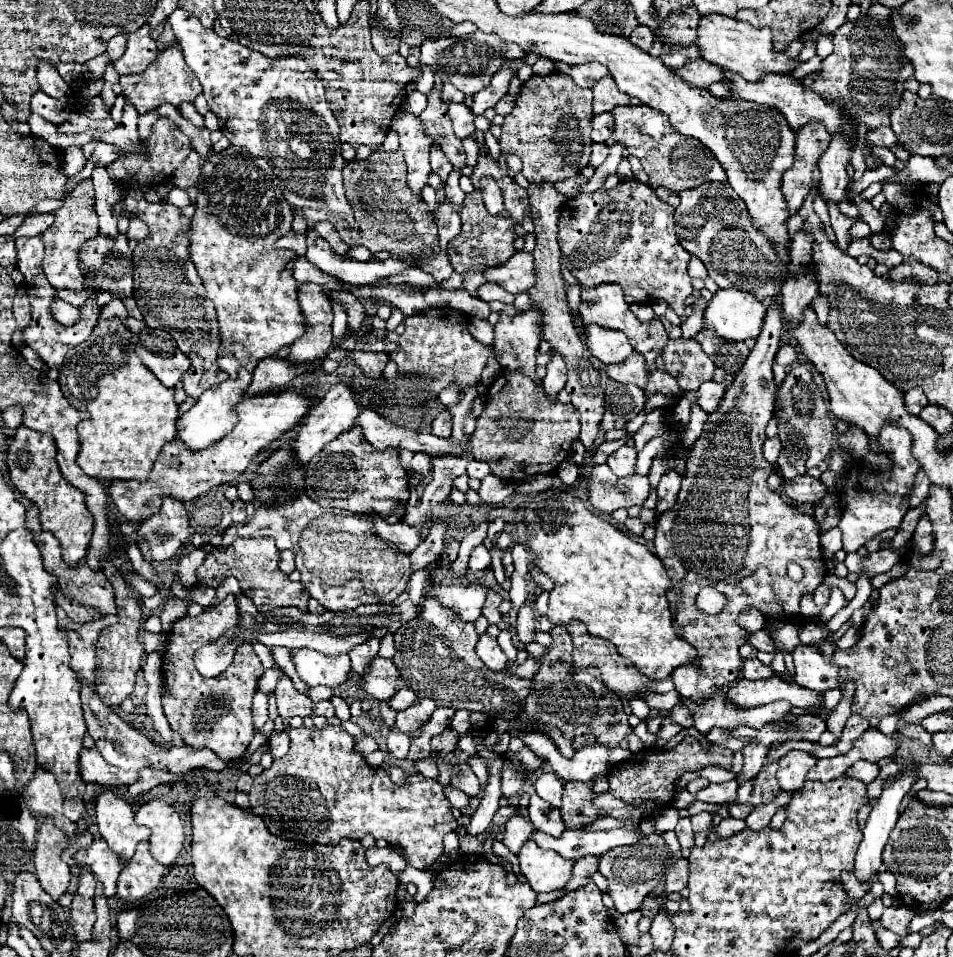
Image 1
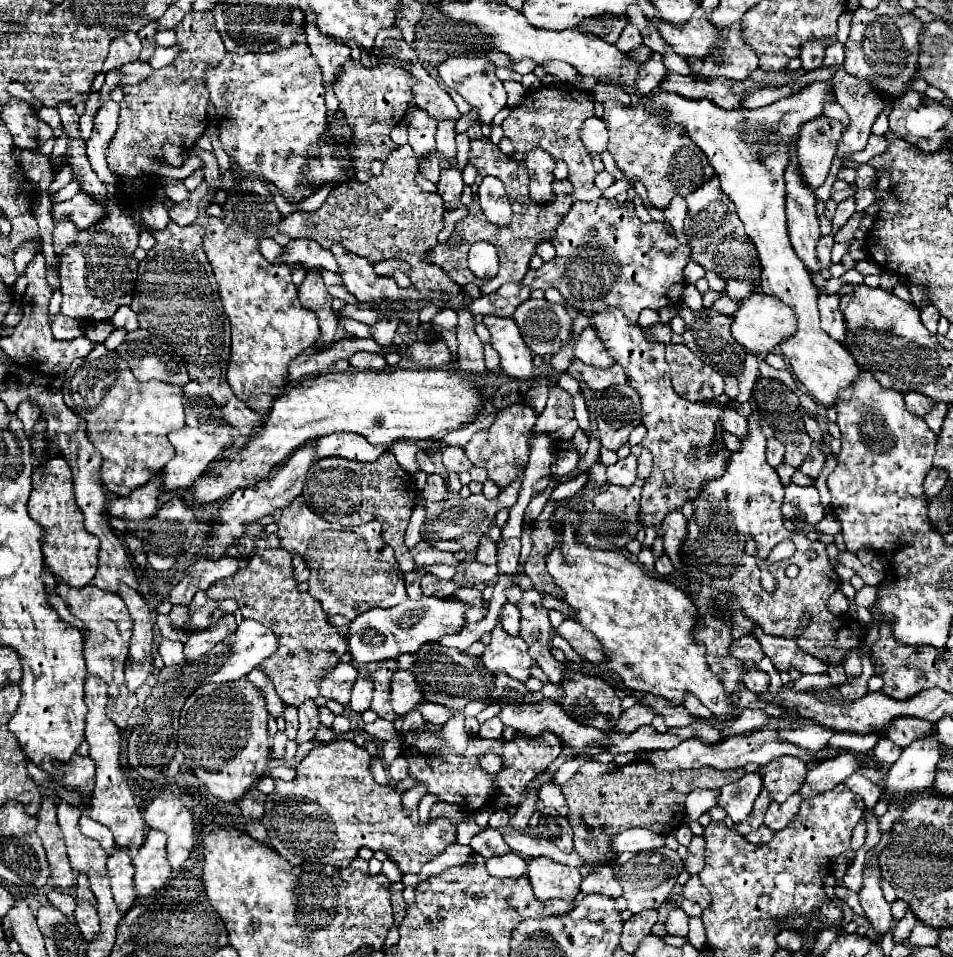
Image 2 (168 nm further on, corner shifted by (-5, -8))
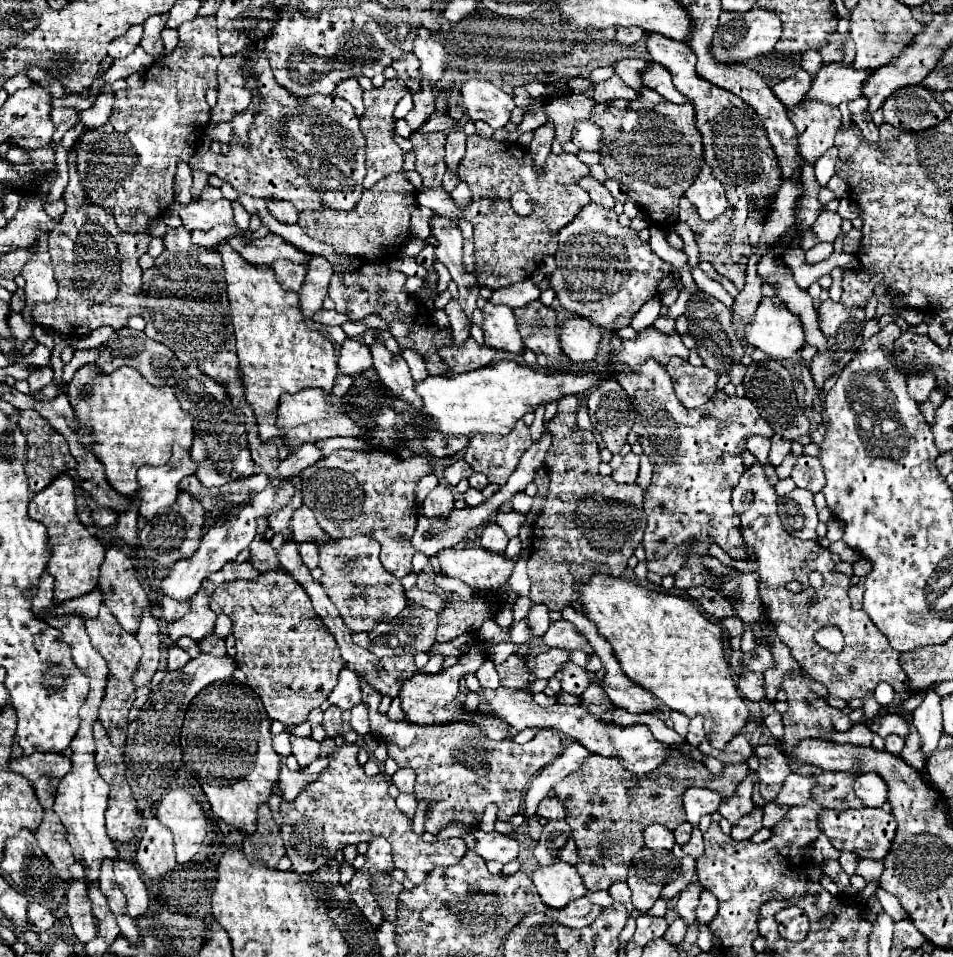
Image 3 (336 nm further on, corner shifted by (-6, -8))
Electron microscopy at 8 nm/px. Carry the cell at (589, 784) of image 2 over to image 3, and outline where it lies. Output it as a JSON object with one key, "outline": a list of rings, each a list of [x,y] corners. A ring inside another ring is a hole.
{"outline":[[[673,752],[673,756],[657,768],[657,772],[645,776],[625,770],[617,758],[591,754],[577,772],[553,786],[555,798],[567,812],[565,822],[571,826],[571,836],[579,850],[577,872],[583,878],[585,888],[589,892],[597,892],[607,890],[613,882],[627,882],[627,870],[633,856],[643,848],[641,832],[649,824],[657,822],[665,822],[667,828],[677,828],[685,820],[683,792],[689,786],[715,790],[725,800],[733,796],[737,784],[741,784],[747,774],[749,766],[747,762],[741,762],[725,766],[723,776],[717,778],[709,774],[703,764],[697,764],[697,760],[689,760],[689,756],[681,756],[681,752]]]}

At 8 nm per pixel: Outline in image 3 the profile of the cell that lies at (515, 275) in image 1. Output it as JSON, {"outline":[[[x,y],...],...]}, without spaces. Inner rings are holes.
{"outline":[[[589,204],[577,214],[577,218],[571,224],[567,224],[561,230],[561,234],[567,234],[567,268],[557,268],[551,274],[551,286],[555,288],[555,294],[559,296],[559,302],[563,308],[607,330],[629,326],[633,314],[657,294],[655,292],[657,284],[671,272],[671,264],[661,260],[647,242],[641,242],[641,238],[637,236],[633,228],[623,228],[617,222],[615,210]],[[625,266],[629,266],[631,270],[629,272],[623,270]]]}

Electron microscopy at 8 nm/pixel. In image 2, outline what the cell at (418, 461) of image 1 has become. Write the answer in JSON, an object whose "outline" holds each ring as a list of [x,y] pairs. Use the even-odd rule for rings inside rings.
{"outline":[[[430,474],[428,480],[426,480],[426,486],[422,490],[422,496],[426,500],[444,500],[448,498],[448,486],[446,486],[446,480],[438,474]]]}

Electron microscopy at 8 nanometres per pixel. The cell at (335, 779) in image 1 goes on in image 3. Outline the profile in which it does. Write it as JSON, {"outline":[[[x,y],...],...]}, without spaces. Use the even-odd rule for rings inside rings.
{"outline":[[[343,744],[339,749],[329,756],[329,766],[321,772],[321,780],[309,784],[295,802],[281,802],[281,818],[283,818],[283,828],[281,836],[287,848],[287,856],[293,862],[295,872],[315,872],[321,866],[325,866],[331,858],[335,858],[337,850],[349,846],[349,844],[359,844],[359,842],[369,842],[373,836],[383,836],[389,840],[393,848],[393,862],[399,870],[405,872],[405,876],[417,886],[425,880],[425,876],[437,868],[437,866],[453,866],[457,864],[463,854],[465,854],[465,844],[461,838],[449,838],[445,842],[423,842],[421,836],[413,832],[413,822],[395,806],[395,800],[389,796],[387,788],[387,778],[383,774],[377,776],[365,776],[363,766],[357,762],[358,746],[355,744]]]}

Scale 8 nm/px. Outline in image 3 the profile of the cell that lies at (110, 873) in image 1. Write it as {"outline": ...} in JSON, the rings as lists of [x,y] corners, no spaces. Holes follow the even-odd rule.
{"outline":[[[117,860],[113,870],[115,870],[115,880],[127,898],[129,916],[131,918],[145,916],[149,910],[149,896],[139,870],[131,862],[123,862],[123,860]]]}

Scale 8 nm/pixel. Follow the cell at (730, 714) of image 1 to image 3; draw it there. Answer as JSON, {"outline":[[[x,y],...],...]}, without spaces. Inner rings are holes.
{"outline":[[[565,608],[563,610],[563,618],[567,622],[573,622],[577,632],[581,632],[583,636],[587,636],[589,644],[593,646],[595,654],[599,654],[603,666],[605,666],[605,676],[599,682],[605,696],[609,696],[609,700],[621,708],[627,710],[631,714],[643,714],[643,712],[653,712],[655,710],[655,696],[651,696],[647,690],[643,690],[641,686],[633,684],[619,668],[611,644],[597,632],[597,626],[585,616],[575,612],[573,608]]]}

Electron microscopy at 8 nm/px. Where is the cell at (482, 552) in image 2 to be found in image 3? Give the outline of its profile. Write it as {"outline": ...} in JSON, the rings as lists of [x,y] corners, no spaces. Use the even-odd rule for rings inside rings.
{"outline":[[[491,520],[491,524],[481,530],[481,546],[489,552],[497,552],[497,554],[505,552],[507,542],[509,542],[509,538],[507,538],[505,530],[495,520]]]}

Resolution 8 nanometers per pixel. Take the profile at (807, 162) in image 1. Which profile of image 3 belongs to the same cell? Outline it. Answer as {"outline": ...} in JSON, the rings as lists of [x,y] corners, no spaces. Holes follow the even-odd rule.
{"outline":[[[805,98],[789,108],[789,118],[797,128],[799,154],[807,162],[815,162],[833,146],[835,132],[841,126],[839,108]]]}

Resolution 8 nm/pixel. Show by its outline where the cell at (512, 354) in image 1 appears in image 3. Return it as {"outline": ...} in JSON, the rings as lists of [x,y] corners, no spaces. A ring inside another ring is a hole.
{"outline":[[[485,304],[483,306],[483,336],[485,344],[497,350],[505,350],[511,354],[523,352],[523,340],[517,332],[515,316],[511,308]]]}

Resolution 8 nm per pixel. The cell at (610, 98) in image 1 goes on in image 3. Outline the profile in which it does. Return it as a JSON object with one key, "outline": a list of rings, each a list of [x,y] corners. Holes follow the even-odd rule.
{"outline":[[[611,76],[609,80],[594,85],[595,102],[607,102],[607,100],[615,100],[615,98],[633,100],[635,96],[637,96],[637,92],[633,92],[633,88],[629,88],[619,76]]]}

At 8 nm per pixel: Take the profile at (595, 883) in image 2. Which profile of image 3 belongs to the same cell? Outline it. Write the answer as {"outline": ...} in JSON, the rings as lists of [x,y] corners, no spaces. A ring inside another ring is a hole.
{"outline":[[[615,882],[615,884],[609,888],[609,894],[611,894],[617,902],[621,902],[621,904],[625,904],[625,902],[631,900],[631,890],[629,890],[629,886],[627,886],[625,882]]]}

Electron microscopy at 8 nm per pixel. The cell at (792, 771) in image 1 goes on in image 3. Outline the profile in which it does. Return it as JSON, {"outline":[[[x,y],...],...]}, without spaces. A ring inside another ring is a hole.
{"outline":[[[759,744],[755,746],[753,752],[759,758],[757,774],[759,774],[759,784],[761,784],[761,796],[767,802],[771,802],[779,794],[785,776],[791,774],[787,758],[777,746],[769,746],[769,744]]]}

